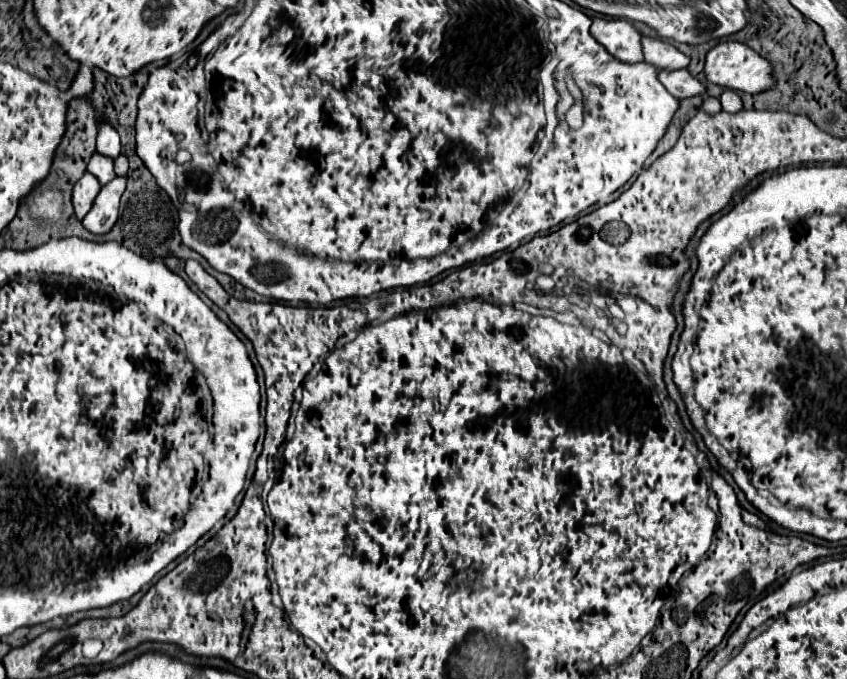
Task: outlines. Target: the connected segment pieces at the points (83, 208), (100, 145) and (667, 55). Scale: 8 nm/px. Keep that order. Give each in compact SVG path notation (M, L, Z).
M89 171L75 183L73 187L73 207L75 207L75 215L79 219L83 219L89 211L89 207L93 205L93 199L97 197L101 185L97 181L97 177L93 177Z
M99 119L97 121L97 151L101 155L111 157L111 159L115 159L119 155L119 151L121 151L119 133L105 119Z
M641 35L641 47L643 47L645 61L655 65L657 69L683 69L689 65L687 55L683 55L673 45L665 43L661 39Z

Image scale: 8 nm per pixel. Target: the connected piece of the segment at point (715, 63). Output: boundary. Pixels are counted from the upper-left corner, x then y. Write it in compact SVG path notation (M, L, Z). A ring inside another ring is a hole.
M725 41L709 49L709 53L705 55L705 77L715 85L735 89L735 91L745 91L745 93L759 93L773 85L769 61L739 41Z

